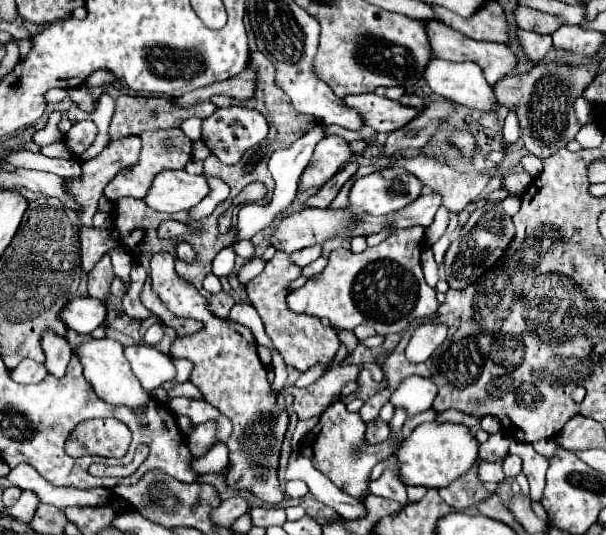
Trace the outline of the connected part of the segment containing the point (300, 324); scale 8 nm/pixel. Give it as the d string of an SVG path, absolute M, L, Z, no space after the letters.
M275 252L275 256L265 264L265 270L253 278L245 288L249 302L255 306L259 312L265 332L271 338L273 348L283 356L285 364L299 370L307 372L315 364L329 364L333 356L339 350L339 338L335 336L331 326L323 326L319 318L307 316L307 314L297 314L287 308L285 296L289 294L289 284L301 276L301 268L291 262L289 254L285 252Z

